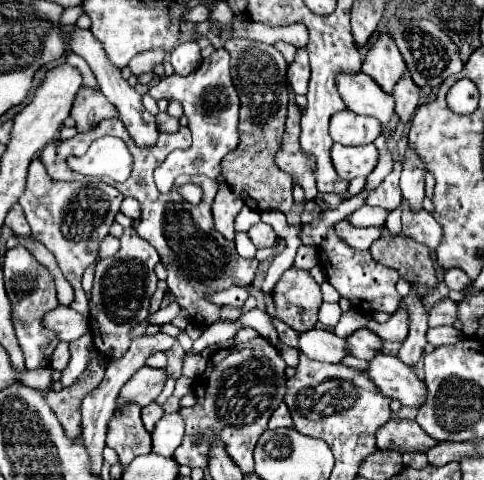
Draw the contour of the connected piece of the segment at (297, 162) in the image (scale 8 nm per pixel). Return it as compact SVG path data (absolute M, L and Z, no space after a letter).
M292 94L292 102L288 102L286 132L280 142L280 150L276 152L276 166L296 178L296 182L304 190L306 200L314 200L318 194L316 178L314 178L316 160L312 158L312 154L306 154L300 148L298 136L300 136L300 110L298 110L294 94Z

